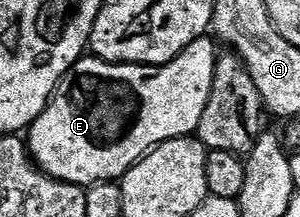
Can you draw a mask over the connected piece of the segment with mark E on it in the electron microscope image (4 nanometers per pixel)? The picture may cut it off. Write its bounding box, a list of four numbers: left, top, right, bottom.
[27,35,219,186]

